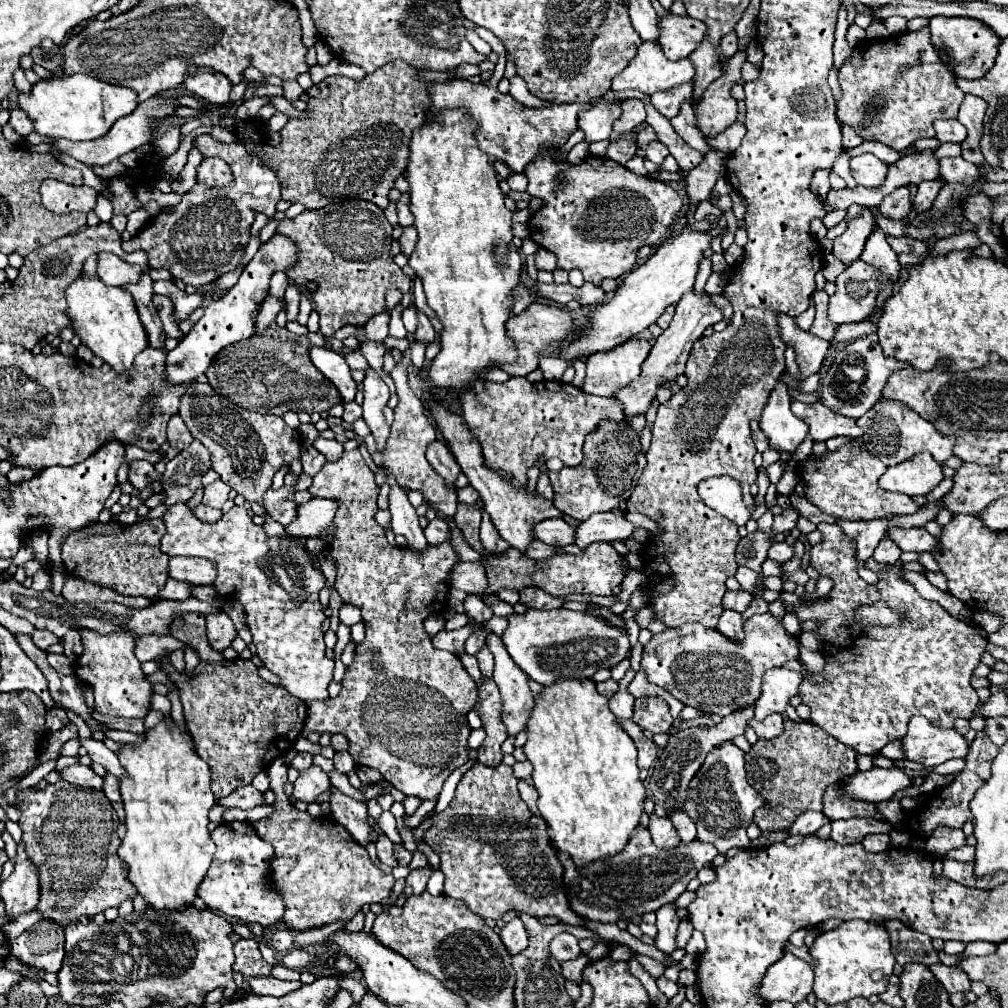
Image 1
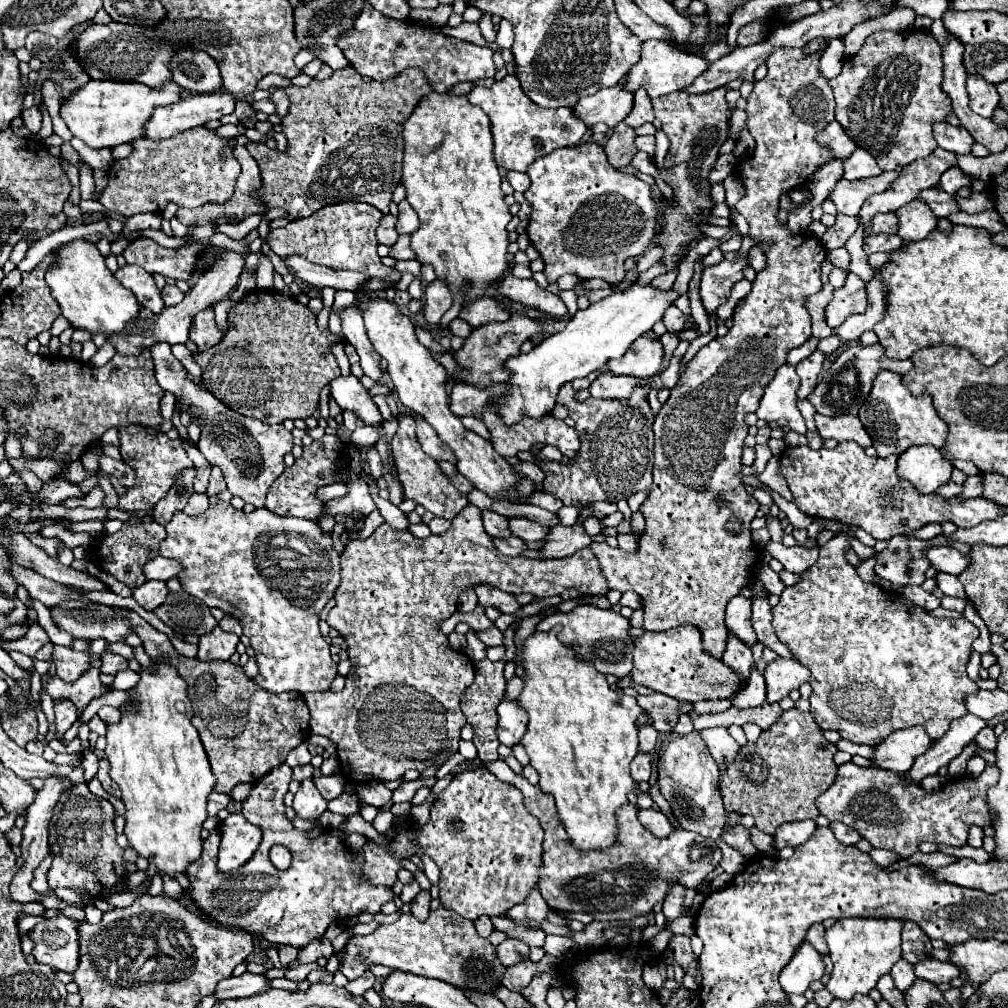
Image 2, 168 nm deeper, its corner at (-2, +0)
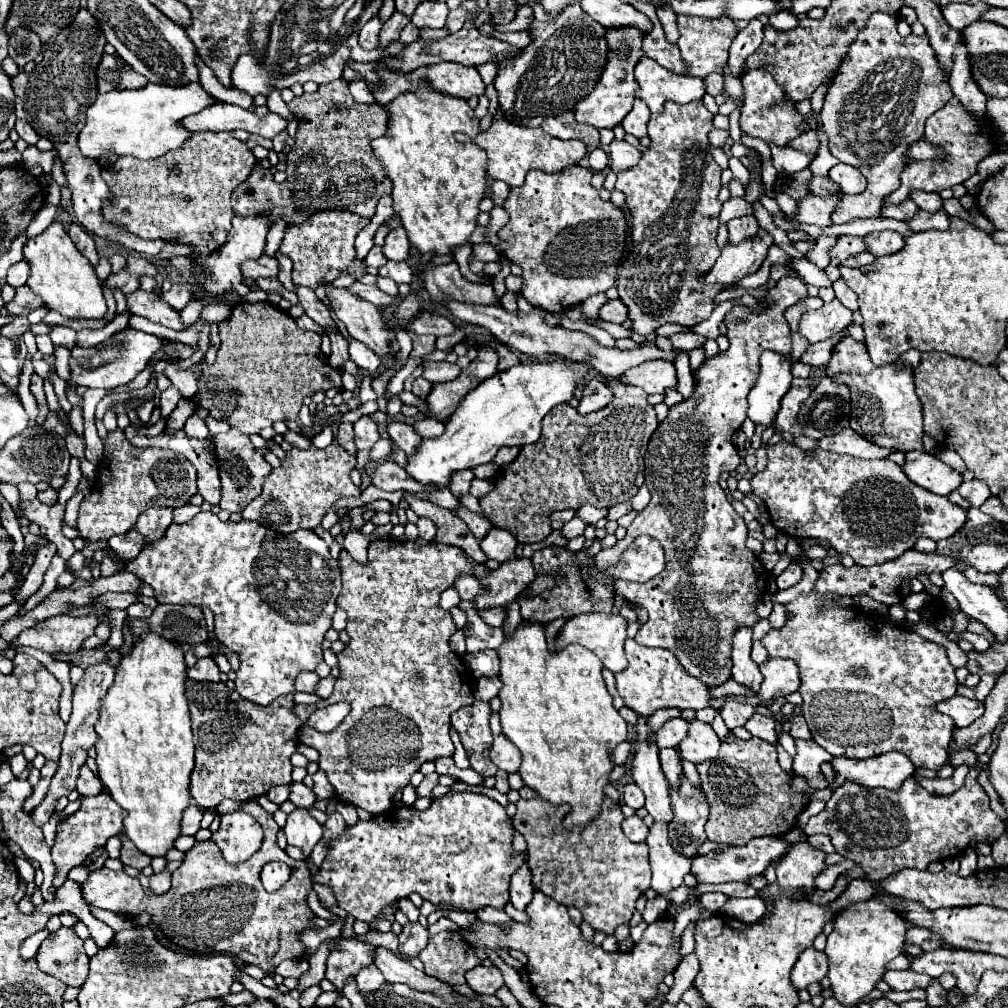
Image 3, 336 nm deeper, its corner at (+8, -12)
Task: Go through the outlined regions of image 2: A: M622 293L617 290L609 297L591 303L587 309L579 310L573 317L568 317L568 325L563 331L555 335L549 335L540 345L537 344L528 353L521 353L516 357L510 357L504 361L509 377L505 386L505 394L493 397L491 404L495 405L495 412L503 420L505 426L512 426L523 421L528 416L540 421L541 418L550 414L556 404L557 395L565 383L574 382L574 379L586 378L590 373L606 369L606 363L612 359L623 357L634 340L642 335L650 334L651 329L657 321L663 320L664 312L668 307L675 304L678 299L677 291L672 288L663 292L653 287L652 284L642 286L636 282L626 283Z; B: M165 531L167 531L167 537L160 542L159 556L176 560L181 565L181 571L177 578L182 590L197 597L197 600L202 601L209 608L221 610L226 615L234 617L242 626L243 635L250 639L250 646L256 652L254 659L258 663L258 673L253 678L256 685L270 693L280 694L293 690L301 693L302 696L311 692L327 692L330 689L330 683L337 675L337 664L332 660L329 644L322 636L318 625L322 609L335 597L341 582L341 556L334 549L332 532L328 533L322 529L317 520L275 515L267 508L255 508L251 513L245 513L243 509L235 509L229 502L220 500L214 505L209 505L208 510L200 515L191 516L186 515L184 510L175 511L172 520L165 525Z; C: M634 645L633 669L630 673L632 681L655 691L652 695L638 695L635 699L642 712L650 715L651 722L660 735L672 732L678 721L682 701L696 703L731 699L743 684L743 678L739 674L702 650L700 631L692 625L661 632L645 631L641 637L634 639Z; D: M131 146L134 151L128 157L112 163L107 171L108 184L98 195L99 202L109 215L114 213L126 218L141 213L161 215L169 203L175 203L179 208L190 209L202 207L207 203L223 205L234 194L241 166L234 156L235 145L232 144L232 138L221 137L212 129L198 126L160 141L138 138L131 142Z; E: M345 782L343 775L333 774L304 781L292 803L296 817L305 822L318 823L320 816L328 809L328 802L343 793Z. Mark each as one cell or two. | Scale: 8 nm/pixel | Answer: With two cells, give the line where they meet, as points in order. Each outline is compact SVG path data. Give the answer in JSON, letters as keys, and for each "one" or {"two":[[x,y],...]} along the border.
{"A":"one","B":"one","C":{"two":[[655,693],[662,692],[681,701]]},"D":"one","E":{"two":[[312,779],[315,788],[328,801]]}}

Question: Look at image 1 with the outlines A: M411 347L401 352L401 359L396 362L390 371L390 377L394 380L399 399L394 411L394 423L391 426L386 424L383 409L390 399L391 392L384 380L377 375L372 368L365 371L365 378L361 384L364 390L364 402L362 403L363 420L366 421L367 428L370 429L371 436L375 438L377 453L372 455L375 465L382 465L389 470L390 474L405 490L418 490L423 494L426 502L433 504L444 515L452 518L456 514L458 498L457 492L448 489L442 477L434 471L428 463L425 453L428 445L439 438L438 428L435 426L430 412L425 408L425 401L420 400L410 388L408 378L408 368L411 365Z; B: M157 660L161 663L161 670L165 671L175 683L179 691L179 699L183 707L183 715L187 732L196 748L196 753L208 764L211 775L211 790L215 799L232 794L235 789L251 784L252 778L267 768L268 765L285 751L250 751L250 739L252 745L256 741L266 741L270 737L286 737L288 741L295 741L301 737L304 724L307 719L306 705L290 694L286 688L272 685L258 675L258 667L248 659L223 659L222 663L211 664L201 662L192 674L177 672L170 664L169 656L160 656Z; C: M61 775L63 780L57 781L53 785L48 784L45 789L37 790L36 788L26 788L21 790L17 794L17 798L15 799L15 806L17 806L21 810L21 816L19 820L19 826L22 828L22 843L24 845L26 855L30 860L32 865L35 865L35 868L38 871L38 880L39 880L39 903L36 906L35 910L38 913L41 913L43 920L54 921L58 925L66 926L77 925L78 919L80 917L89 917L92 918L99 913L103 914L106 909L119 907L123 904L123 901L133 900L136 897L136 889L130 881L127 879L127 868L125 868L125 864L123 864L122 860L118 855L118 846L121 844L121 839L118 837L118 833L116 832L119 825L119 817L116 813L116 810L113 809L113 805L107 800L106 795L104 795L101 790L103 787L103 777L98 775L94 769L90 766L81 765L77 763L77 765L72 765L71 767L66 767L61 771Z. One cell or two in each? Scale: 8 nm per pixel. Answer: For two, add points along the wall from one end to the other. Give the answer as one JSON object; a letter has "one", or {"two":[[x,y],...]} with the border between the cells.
{"A":{"two":[[391,426],[383,449],[377,452]]},"B":"one","C":{"two":[[63,780],[78,786],[100,790]]}}

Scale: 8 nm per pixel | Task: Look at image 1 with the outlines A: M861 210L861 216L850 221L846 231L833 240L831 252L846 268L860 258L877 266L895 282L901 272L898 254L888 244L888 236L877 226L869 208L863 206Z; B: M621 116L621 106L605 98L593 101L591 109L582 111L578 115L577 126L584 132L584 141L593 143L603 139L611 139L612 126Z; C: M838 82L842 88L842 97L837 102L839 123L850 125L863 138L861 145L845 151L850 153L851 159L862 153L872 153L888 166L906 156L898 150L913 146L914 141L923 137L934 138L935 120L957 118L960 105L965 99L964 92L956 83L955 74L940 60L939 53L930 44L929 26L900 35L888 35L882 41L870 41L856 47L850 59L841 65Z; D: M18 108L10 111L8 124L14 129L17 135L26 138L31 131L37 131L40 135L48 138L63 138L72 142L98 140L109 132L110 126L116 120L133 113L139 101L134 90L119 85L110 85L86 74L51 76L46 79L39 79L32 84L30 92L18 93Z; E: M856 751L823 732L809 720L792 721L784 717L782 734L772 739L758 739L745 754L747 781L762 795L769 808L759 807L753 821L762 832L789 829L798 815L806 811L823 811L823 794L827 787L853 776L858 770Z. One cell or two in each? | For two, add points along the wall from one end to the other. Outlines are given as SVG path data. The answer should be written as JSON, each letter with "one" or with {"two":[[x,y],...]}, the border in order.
{"A":{"two":[[876,226],[865,239],[859,257]]},"B":"one","C":{"two":[[863,140],[878,140],[897,150]]},"D":{"two":[[18,108],[29,119],[34,130]]},"E":"one"}

